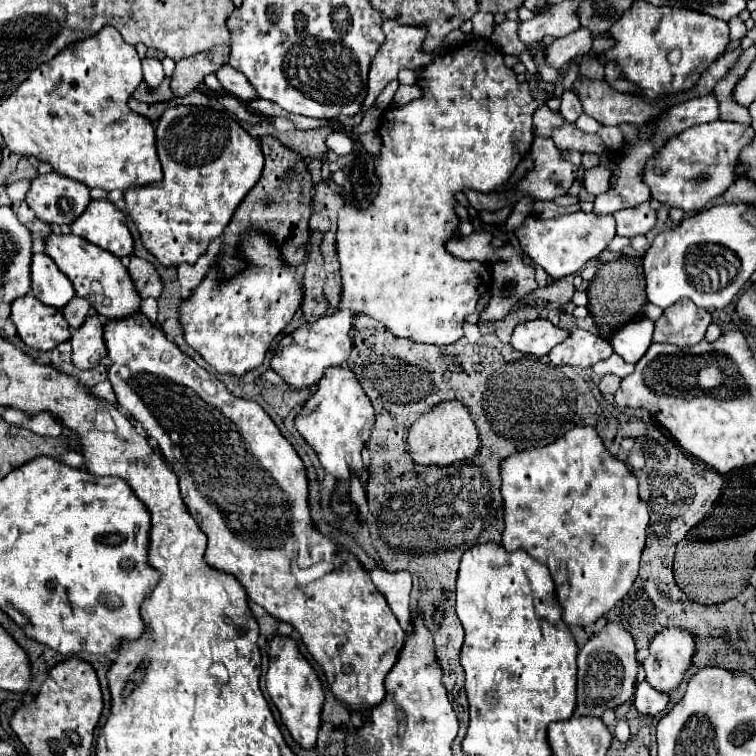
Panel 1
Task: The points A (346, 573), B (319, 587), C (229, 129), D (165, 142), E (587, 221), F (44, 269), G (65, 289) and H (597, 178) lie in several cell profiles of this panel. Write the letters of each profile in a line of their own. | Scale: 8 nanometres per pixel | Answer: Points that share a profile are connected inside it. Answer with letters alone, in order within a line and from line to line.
A B
C D
E
F G
H

